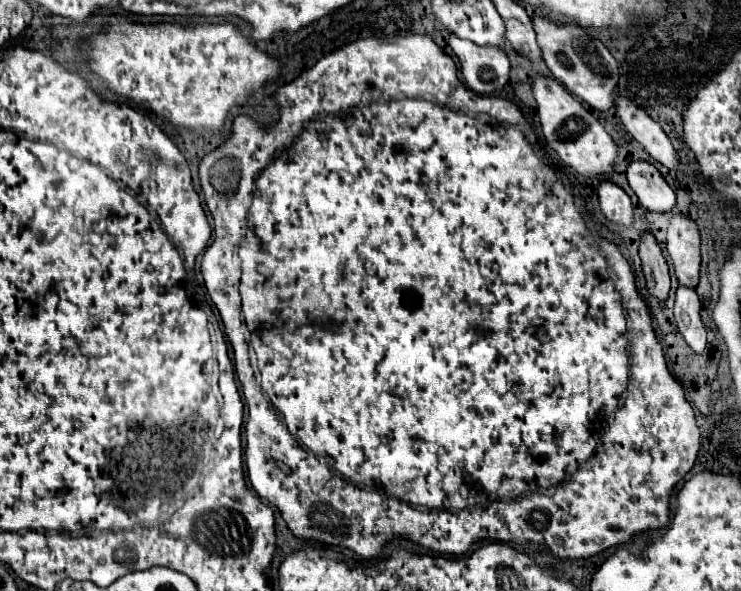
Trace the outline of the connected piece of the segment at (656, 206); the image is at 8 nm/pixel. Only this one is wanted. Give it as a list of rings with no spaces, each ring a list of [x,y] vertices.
[[[632,160],[628,164],[628,182],[636,192],[640,204],[650,212],[670,212],[676,204],[676,194],[664,180],[660,170],[646,160]]]

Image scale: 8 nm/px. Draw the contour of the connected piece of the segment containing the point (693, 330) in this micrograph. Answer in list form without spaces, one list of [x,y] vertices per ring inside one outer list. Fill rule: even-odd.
[[[678,286],[674,318],[676,318],[680,334],[684,336],[684,340],[694,352],[702,352],[706,346],[706,328],[700,318],[700,308],[702,308],[702,302],[696,290]]]

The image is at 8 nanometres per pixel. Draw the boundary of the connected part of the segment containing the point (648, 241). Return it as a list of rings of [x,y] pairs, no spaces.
[[[652,232],[640,234],[640,258],[642,258],[642,270],[646,276],[646,286],[650,294],[656,298],[666,298],[670,290],[670,274],[668,264],[662,256],[662,248],[658,240],[652,236]]]

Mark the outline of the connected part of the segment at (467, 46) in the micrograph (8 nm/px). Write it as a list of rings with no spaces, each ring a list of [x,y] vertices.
[[[450,34],[448,44],[460,60],[466,86],[476,94],[494,94],[508,82],[510,62],[502,48],[478,46],[456,34]]]

